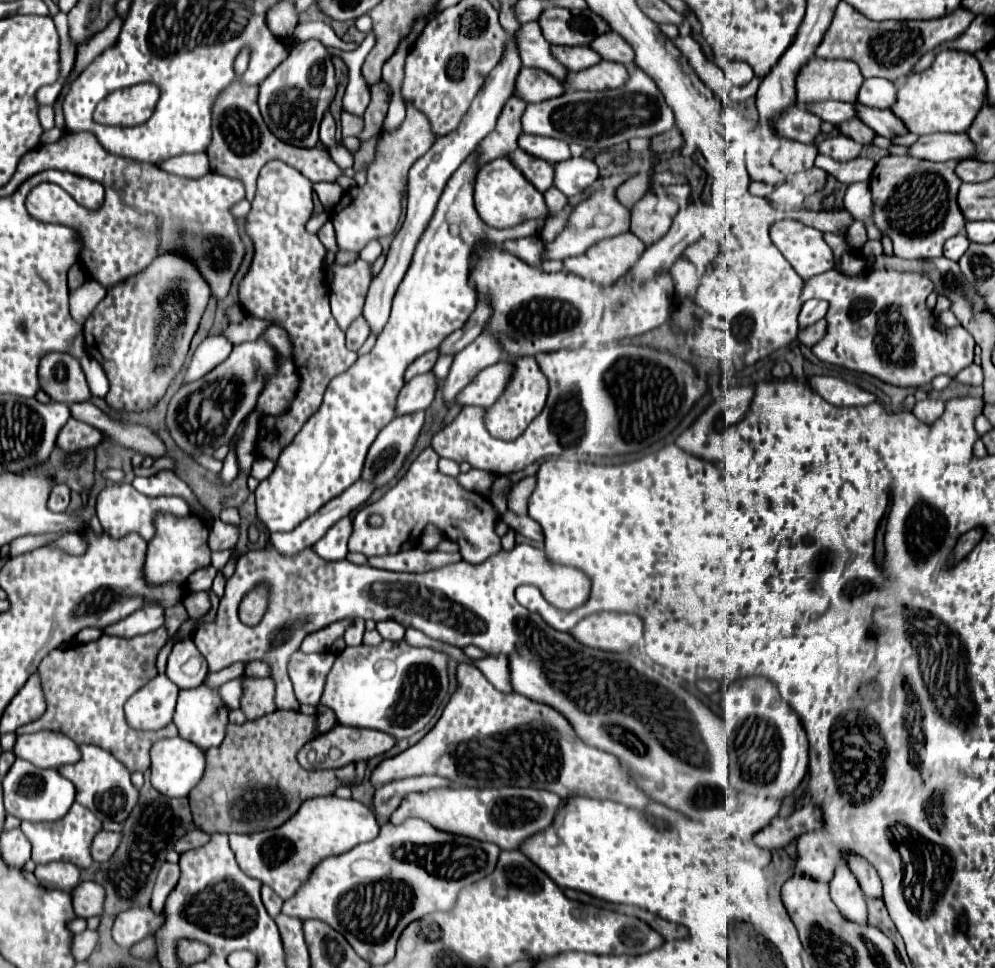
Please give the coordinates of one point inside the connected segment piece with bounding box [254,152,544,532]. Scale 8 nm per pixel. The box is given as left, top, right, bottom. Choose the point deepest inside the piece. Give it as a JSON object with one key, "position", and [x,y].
{"position":[435,298]}

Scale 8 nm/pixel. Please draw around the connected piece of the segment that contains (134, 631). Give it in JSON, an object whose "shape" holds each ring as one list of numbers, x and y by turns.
{"shape":[[150,602,142,606,140,610,132,612,124,620,106,626,102,632,112,634,112,636,122,636,122,638,132,638,138,634,152,632,164,624,164,608,156,602]]}

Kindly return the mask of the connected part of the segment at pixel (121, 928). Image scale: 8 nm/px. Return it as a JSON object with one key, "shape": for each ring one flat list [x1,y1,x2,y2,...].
{"shape":[[132,908,122,912,112,928,112,936,120,946,132,946,138,940,144,940,162,926,162,914,152,914,150,908]]}

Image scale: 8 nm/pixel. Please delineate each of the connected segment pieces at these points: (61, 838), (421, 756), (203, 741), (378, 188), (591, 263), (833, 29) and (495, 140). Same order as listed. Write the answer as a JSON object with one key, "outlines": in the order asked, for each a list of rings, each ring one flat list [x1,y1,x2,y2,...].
{"outlines":[[[76,802,68,810,68,814,56,822,36,822,36,824,22,822,22,826,20,826,20,830,24,830,24,836,32,844,32,860,36,864,64,860,64,862,76,864,78,868,88,868,92,864,90,844,92,844,92,838,96,836,96,830,100,830,100,828,102,828,102,822,90,810,84,810,84,806,80,806]],[[458,664,456,668,458,688,450,696,440,720,436,726,414,746,404,750,394,758,382,760,370,774,372,786,382,786,392,780,436,774,450,780,452,786,470,786,470,788,540,788,558,794,562,800,570,796,590,796,590,798,606,798,628,804,632,808,646,808,648,796,644,796,636,786,626,778,620,762,612,758,612,754,604,754,602,750,592,750,590,746,582,746,576,740,576,734,566,718,554,708,532,702,522,694,502,694,498,692,486,676,474,664]],[[206,684,192,688,192,690,180,690,178,704,174,710,174,724,178,728,178,736,196,744,200,750,208,750,212,746,220,746,226,734,228,724,228,710,224,710,218,690,208,688]],[[410,100,406,104,406,112,406,122,402,122,394,132,380,132,376,144,376,158,368,166,366,184,350,188,330,212,340,250,360,252,370,240,394,234,398,226,402,202,406,196,406,174,410,166,430,150,432,142,436,142,430,120,418,108,414,108]],[[632,232,600,240,582,254,580,276,596,284,612,284,636,264,644,250,646,246]],[[838,2,834,10,834,18,824,32,820,44,814,54,820,58,844,58,852,60,860,66,864,78,886,78,896,82,900,76,912,72,914,64,936,46,956,40,974,20,976,16,970,10,958,8,944,18,936,18,936,22,868,22,862,14,856,14,852,6,846,2]],[[512,96,508,100,508,104,504,106,498,118,496,130,488,134,476,148,476,152,480,154,480,164,486,164,488,160,494,160,494,158,502,158,518,148,516,142,518,142,518,136,522,134,520,118,524,114,524,108,526,108,526,102,522,102,520,98]]]}

